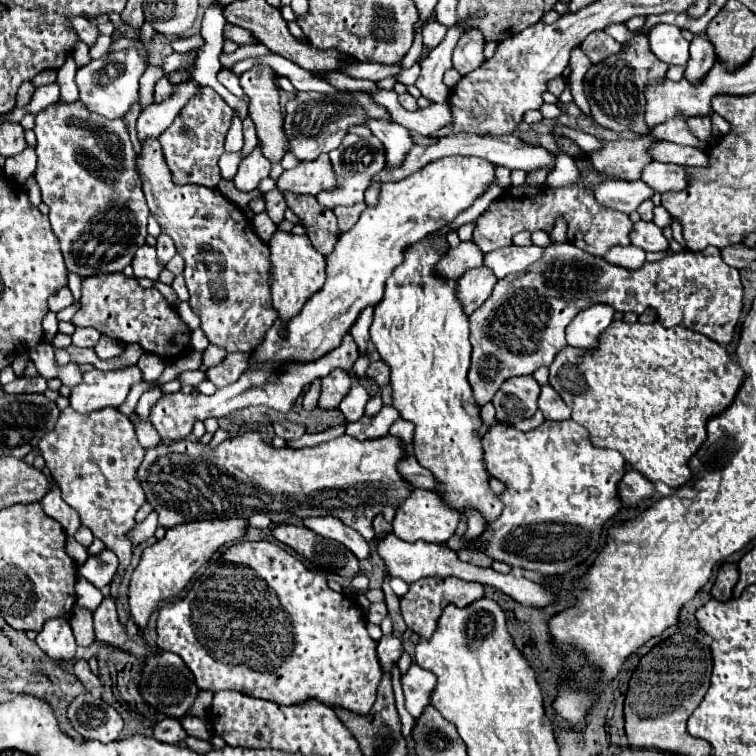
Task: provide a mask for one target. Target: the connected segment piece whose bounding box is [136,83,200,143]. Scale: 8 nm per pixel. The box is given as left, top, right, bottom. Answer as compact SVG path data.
M182 83L166 101L144 107L136 123L138 141L144 143L148 139L158 139L160 133L168 129L168 125L172 125L172 119L176 117L176 113L180 113L180 109L188 103L188 97L192 97L196 89L200 89L196 83Z

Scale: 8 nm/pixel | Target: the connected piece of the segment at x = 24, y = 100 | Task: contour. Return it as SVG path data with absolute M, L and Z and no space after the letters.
M24 81L24 83L20 85L20 89L18 89L16 107L24 107L24 105L28 105L30 99L32 99L32 93L34 93L34 85L32 85L32 81Z

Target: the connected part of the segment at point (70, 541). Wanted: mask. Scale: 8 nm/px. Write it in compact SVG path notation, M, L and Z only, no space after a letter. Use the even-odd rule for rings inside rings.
M67 536L66 552L78 564L83 564L88 558L87 548L80 545L73 536Z

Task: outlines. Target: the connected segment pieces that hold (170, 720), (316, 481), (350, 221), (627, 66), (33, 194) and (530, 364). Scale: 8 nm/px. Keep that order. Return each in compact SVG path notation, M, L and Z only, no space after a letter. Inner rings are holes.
M162 717L162 719L158 719L158 723L154 725L152 737L154 737L156 741L174 745L174 743L186 739L186 731L182 729L182 725L180 725L178 719L174 719L174 717Z
M244 433L222 441L214 449L210 449L210 445L200 445L200 441L190 439L158 443L156 447L146 449L144 461L136 475L146 493L146 501L152 505L152 511L158 513L158 523L164 529L202 519L252 517L254 513L268 515L274 525L298 523L298 519L306 517L332 515L344 521L344 525L356 529L366 541L374 541L374 515L382 513L386 503L400 505L400 501L412 491L412 487L396 471L396 465L404 455L406 449L400 439L390 435L376 441L356 441L348 435L340 435L314 447L276 449L264 443L258 433Z
M362 201L362 203L356 203L356 205L350 205L350 207L342 207L342 205L338 205L336 209L334 209L334 215L338 217L338 229L344 233L344 231L348 231L356 221L358 221L358 215L362 213L366 209L366 203Z
M636 35L624 45L620 55L608 57L608 61L592 65L592 69L588 71L584 91L588 93L588 103L592 105L592 119L598 125L612 129L616 133L634 131L638 135L648 135L652 127L644 123L646 111L644 91L652 81L664 81L666 71L668 65L656 61L656 55L648 49L648 39L644 35Z
M30 177L28 181L26 181L26 193L28 193L28 197L30 197L30 201L32 201L32 205L34 207L38 207L40 205L40 189L38 189L38 183L36 183L36 179L34 177Z
M552 243L532 269L538 271L516 273L496 281L492 295L470 315L472 367L468 381L478 405L492 401L506 379L532 375L538 367L550 367L556 353L566 347L566 327L590 305L604 303L614 311L636 315L654 309L656 319L664 327L680 325L720 345L734 341L744 305L740 275L722 261L716 247L706 247L700 253L670 253L656 263L644 263L633 271L574 245Z

